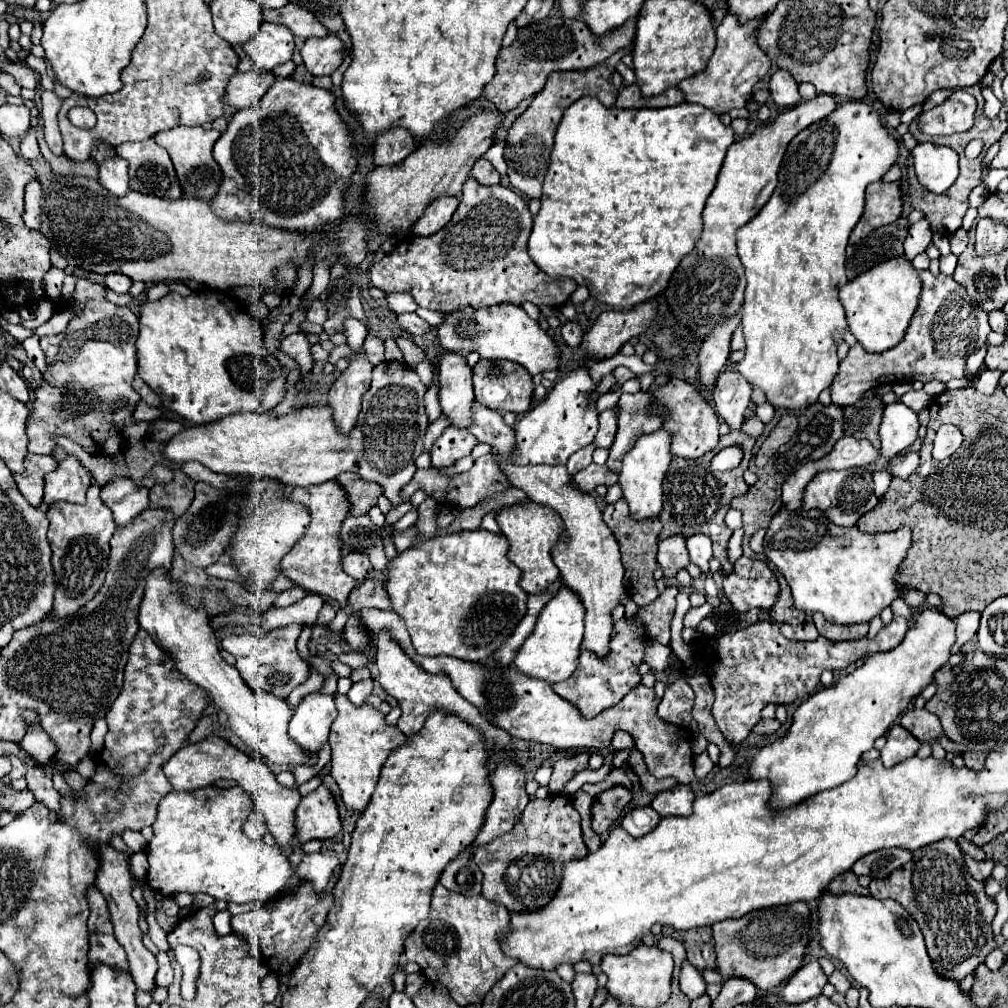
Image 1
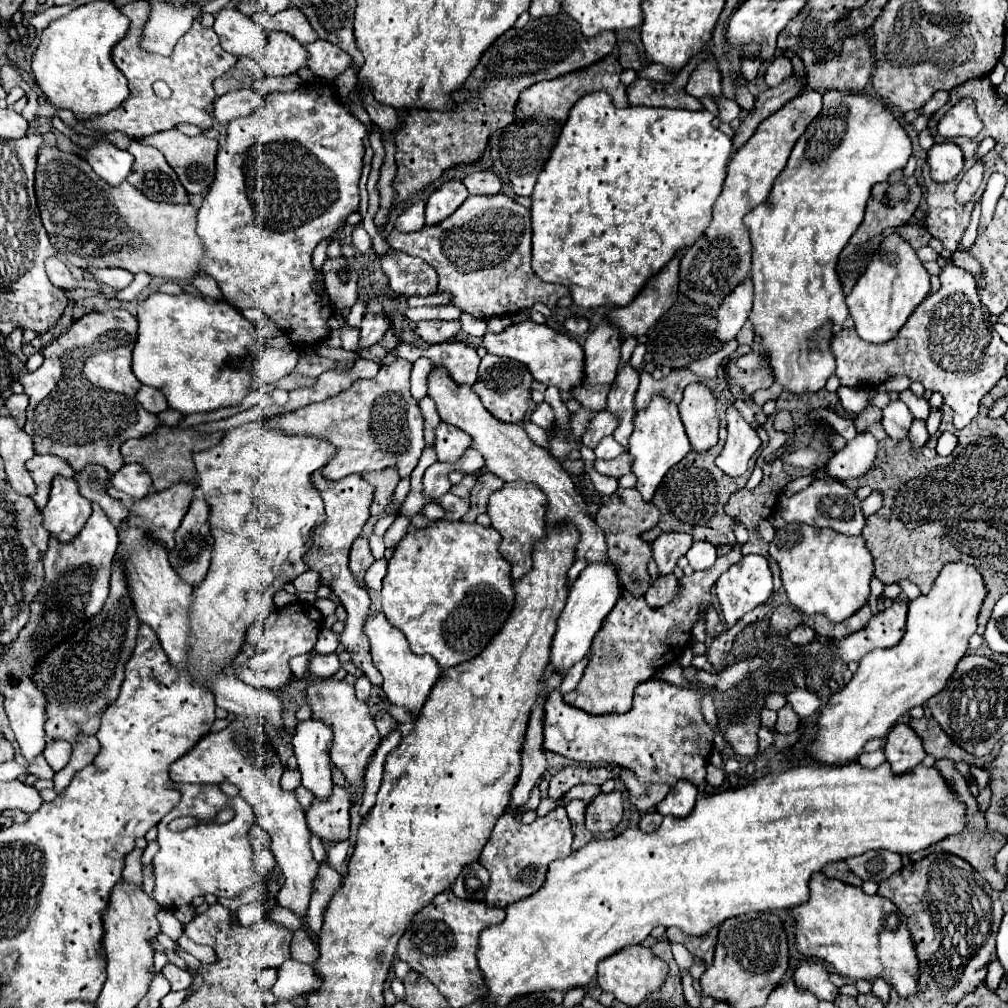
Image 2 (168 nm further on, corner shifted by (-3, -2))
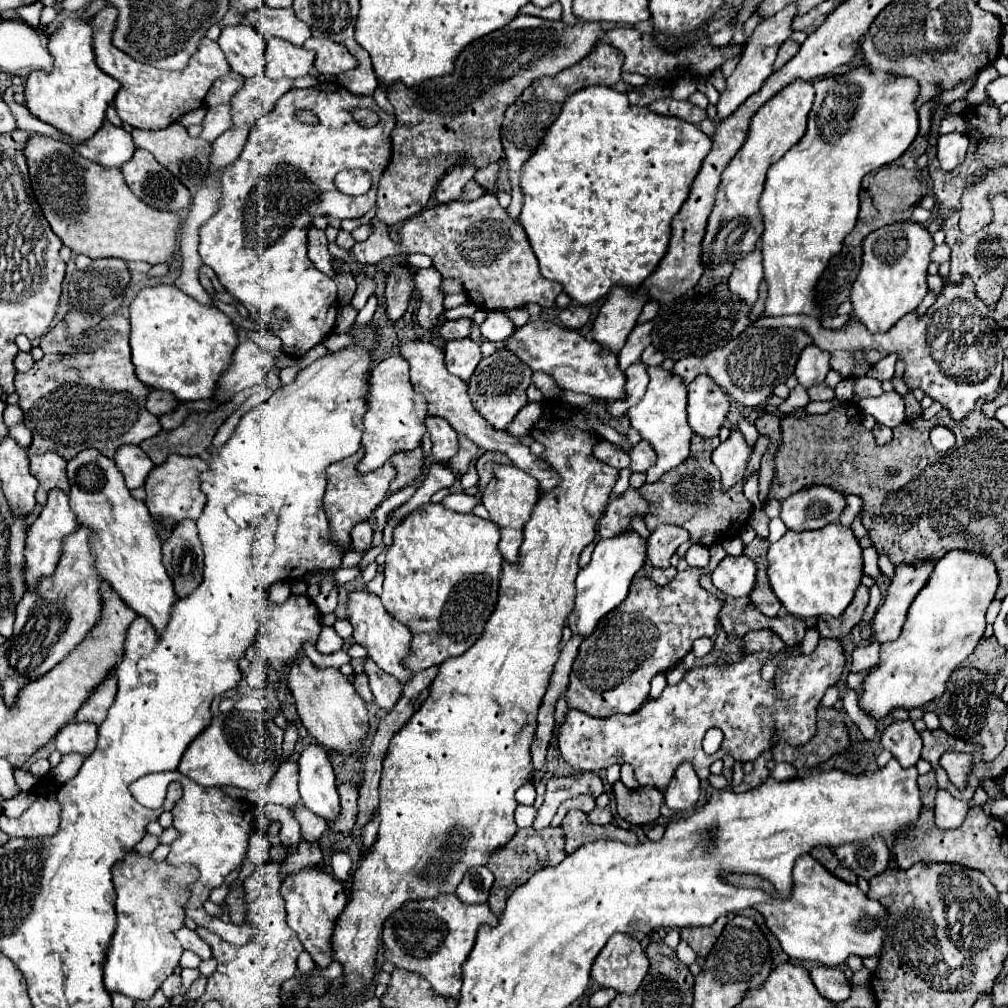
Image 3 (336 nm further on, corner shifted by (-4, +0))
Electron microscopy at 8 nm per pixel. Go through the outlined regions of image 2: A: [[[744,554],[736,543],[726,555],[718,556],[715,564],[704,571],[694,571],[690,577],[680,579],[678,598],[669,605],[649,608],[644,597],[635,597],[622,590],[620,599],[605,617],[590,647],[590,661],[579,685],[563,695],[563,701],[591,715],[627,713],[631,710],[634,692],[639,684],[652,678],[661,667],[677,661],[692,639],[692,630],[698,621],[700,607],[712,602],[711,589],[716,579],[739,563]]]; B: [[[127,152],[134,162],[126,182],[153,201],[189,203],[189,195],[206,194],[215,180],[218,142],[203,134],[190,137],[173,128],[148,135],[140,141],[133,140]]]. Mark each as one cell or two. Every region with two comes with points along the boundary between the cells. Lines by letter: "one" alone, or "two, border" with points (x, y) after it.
A: one
B: two, border (139, 142), (152, 145), (162, 152), (164, 158), (177, 175), (180, 184), (189, 194)

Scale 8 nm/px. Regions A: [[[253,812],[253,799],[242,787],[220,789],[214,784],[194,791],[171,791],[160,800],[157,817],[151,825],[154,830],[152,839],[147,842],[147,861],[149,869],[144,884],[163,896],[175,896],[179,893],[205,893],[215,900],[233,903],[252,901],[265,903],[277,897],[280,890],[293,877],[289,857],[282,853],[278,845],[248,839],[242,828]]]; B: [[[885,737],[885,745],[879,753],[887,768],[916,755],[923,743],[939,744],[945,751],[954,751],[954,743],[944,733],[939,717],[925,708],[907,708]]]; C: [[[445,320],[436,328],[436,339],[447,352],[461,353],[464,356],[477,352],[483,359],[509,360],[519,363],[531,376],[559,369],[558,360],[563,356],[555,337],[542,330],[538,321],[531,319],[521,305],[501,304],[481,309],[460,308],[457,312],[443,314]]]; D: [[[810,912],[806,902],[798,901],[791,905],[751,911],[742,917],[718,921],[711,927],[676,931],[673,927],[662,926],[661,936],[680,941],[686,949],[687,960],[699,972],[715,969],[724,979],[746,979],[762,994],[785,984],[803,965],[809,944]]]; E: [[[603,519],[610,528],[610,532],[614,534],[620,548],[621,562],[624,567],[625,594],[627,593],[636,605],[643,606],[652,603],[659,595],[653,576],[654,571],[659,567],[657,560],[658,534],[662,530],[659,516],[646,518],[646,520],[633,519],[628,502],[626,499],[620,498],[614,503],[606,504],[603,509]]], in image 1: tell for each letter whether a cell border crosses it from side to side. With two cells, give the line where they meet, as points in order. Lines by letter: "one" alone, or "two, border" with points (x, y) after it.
A: one
B: two, border (897, 723), (909, 732), (921, 743)
C: one
D: two, border (711, 926), (714, 947), (715, 968)
E: one

